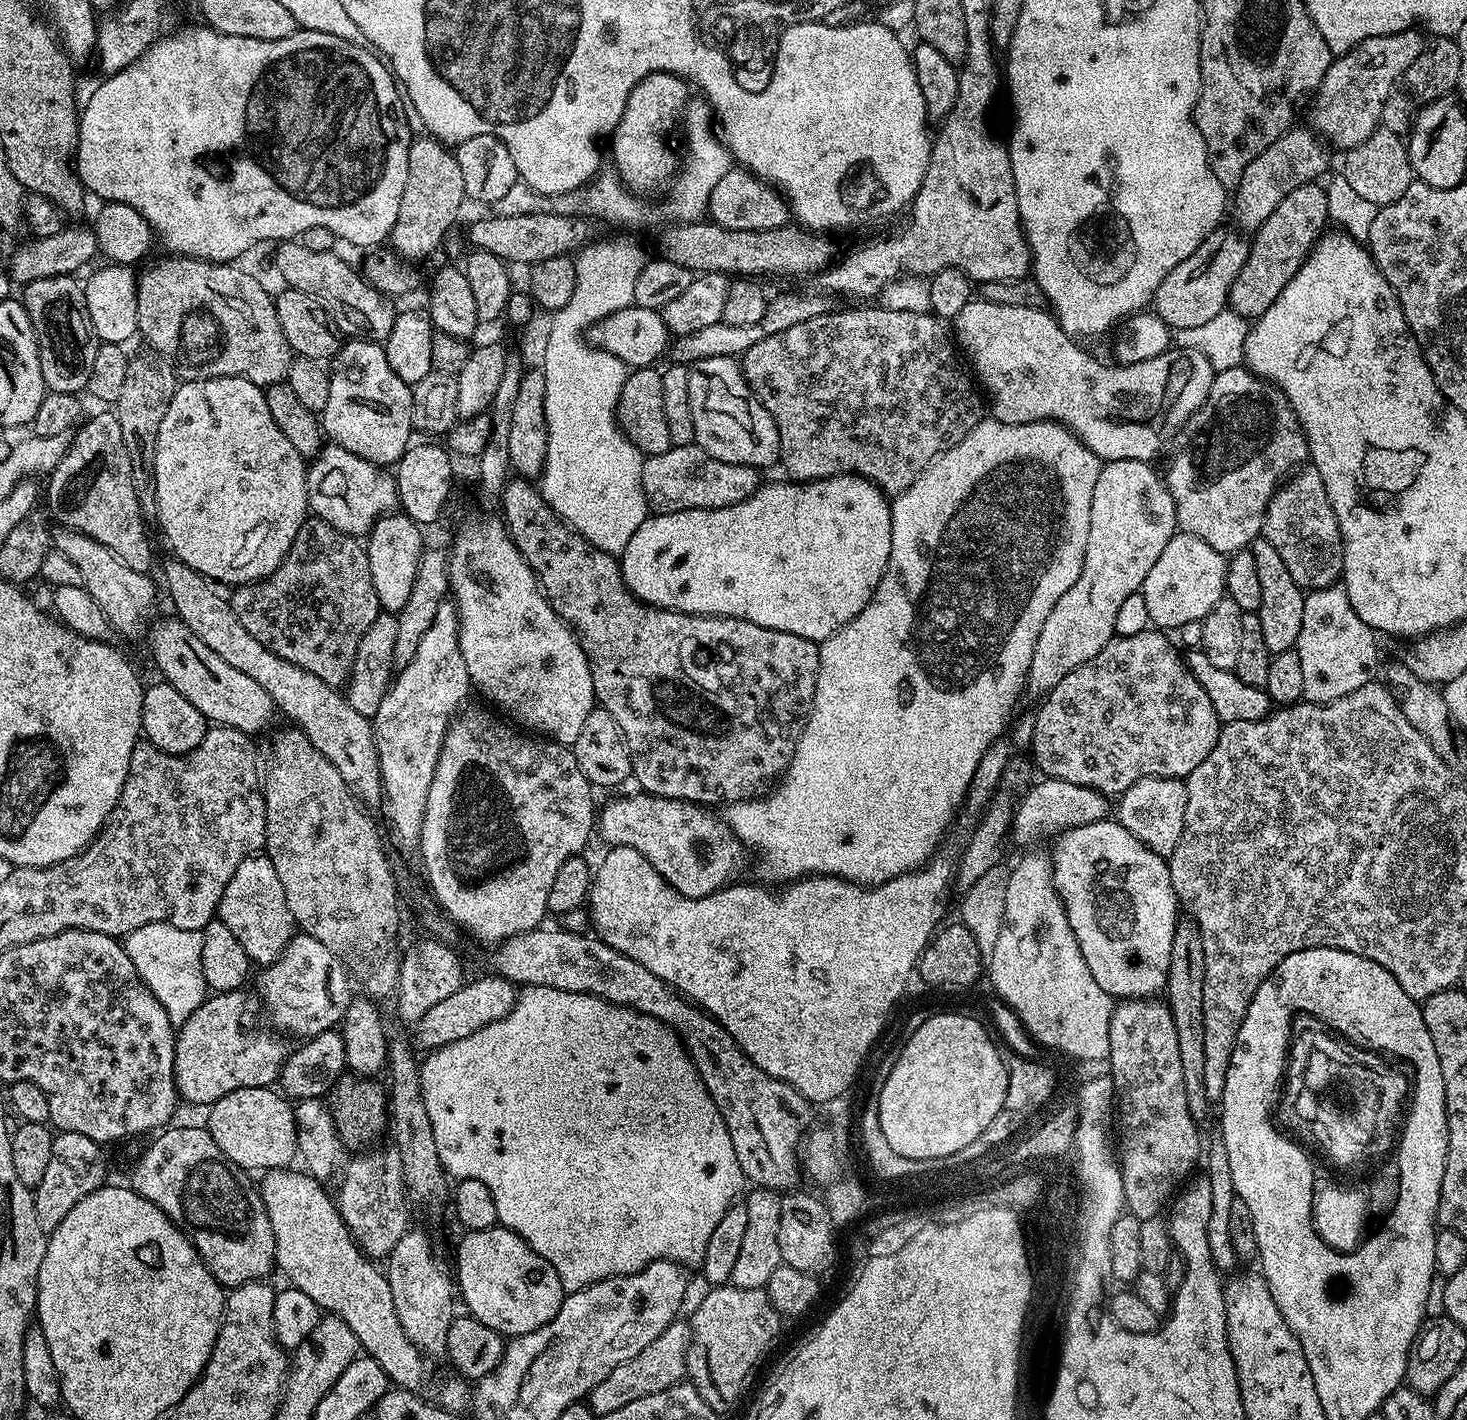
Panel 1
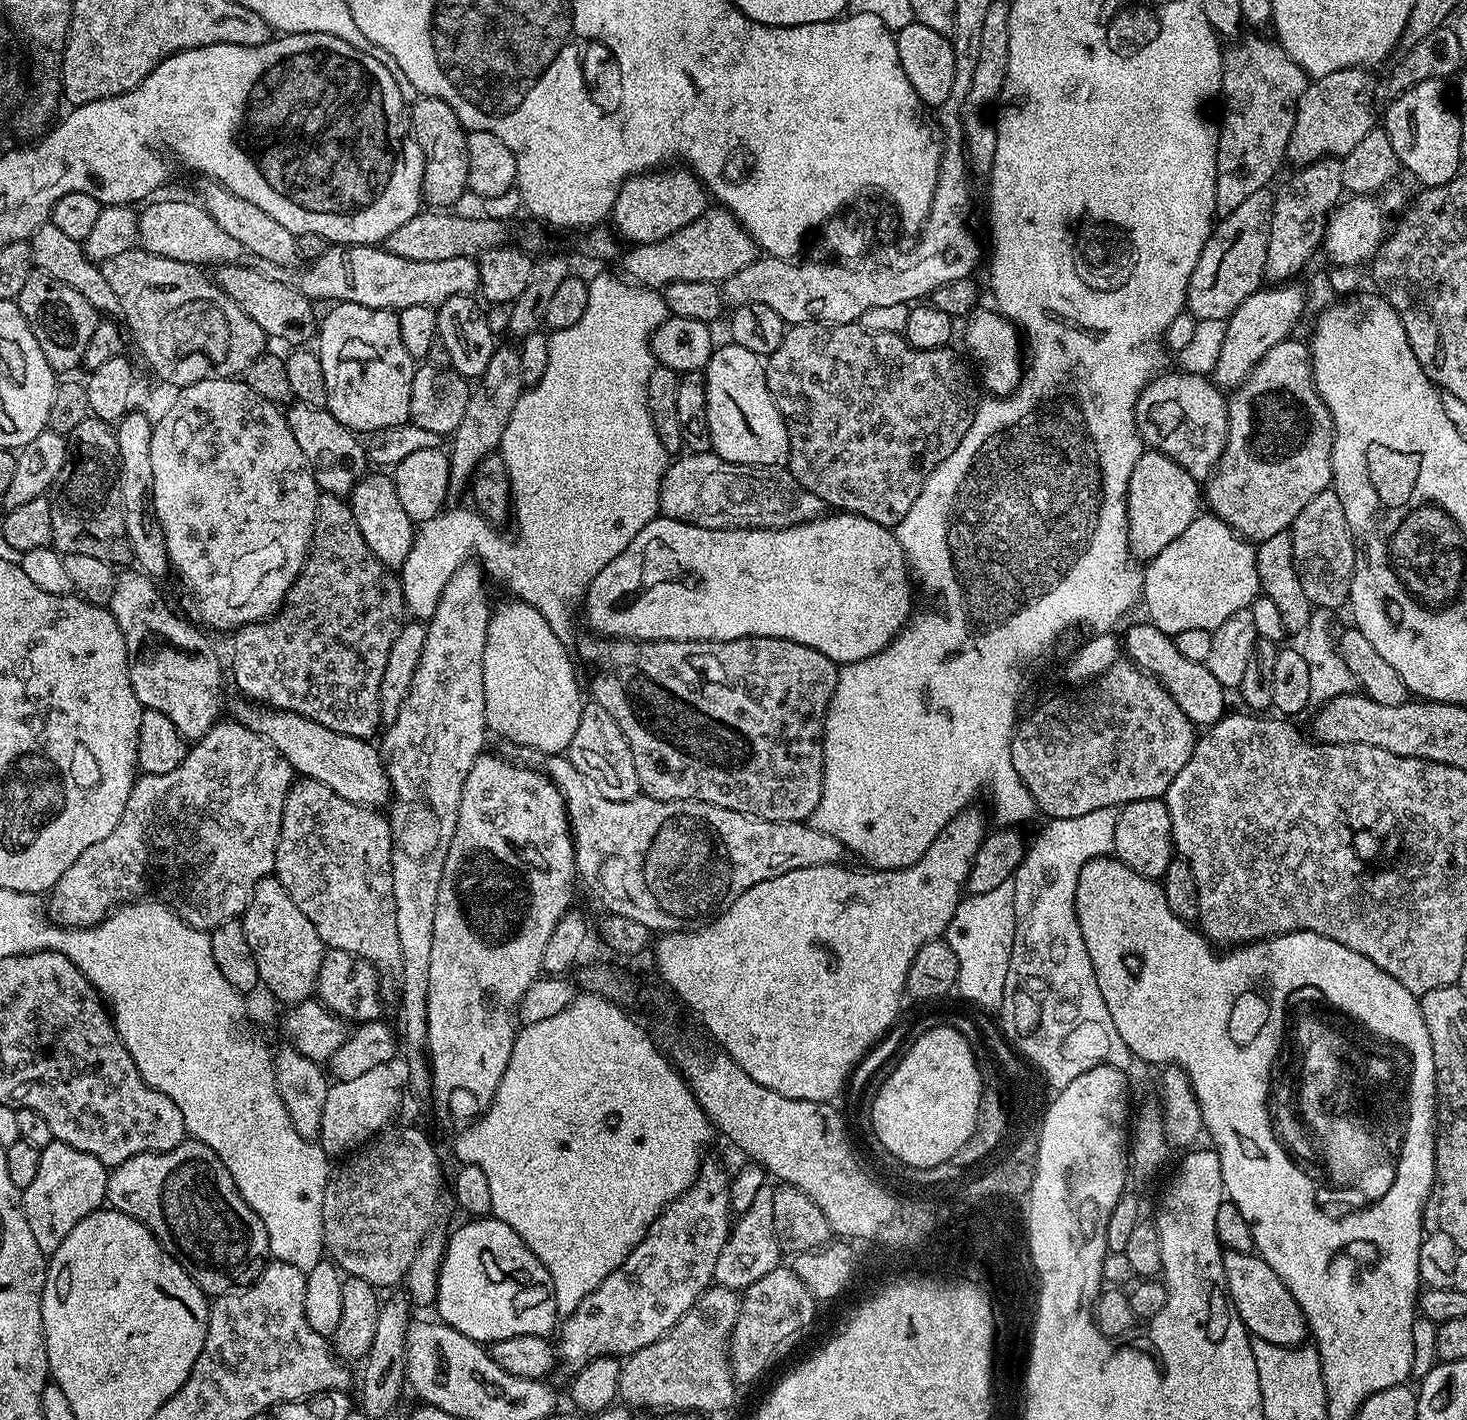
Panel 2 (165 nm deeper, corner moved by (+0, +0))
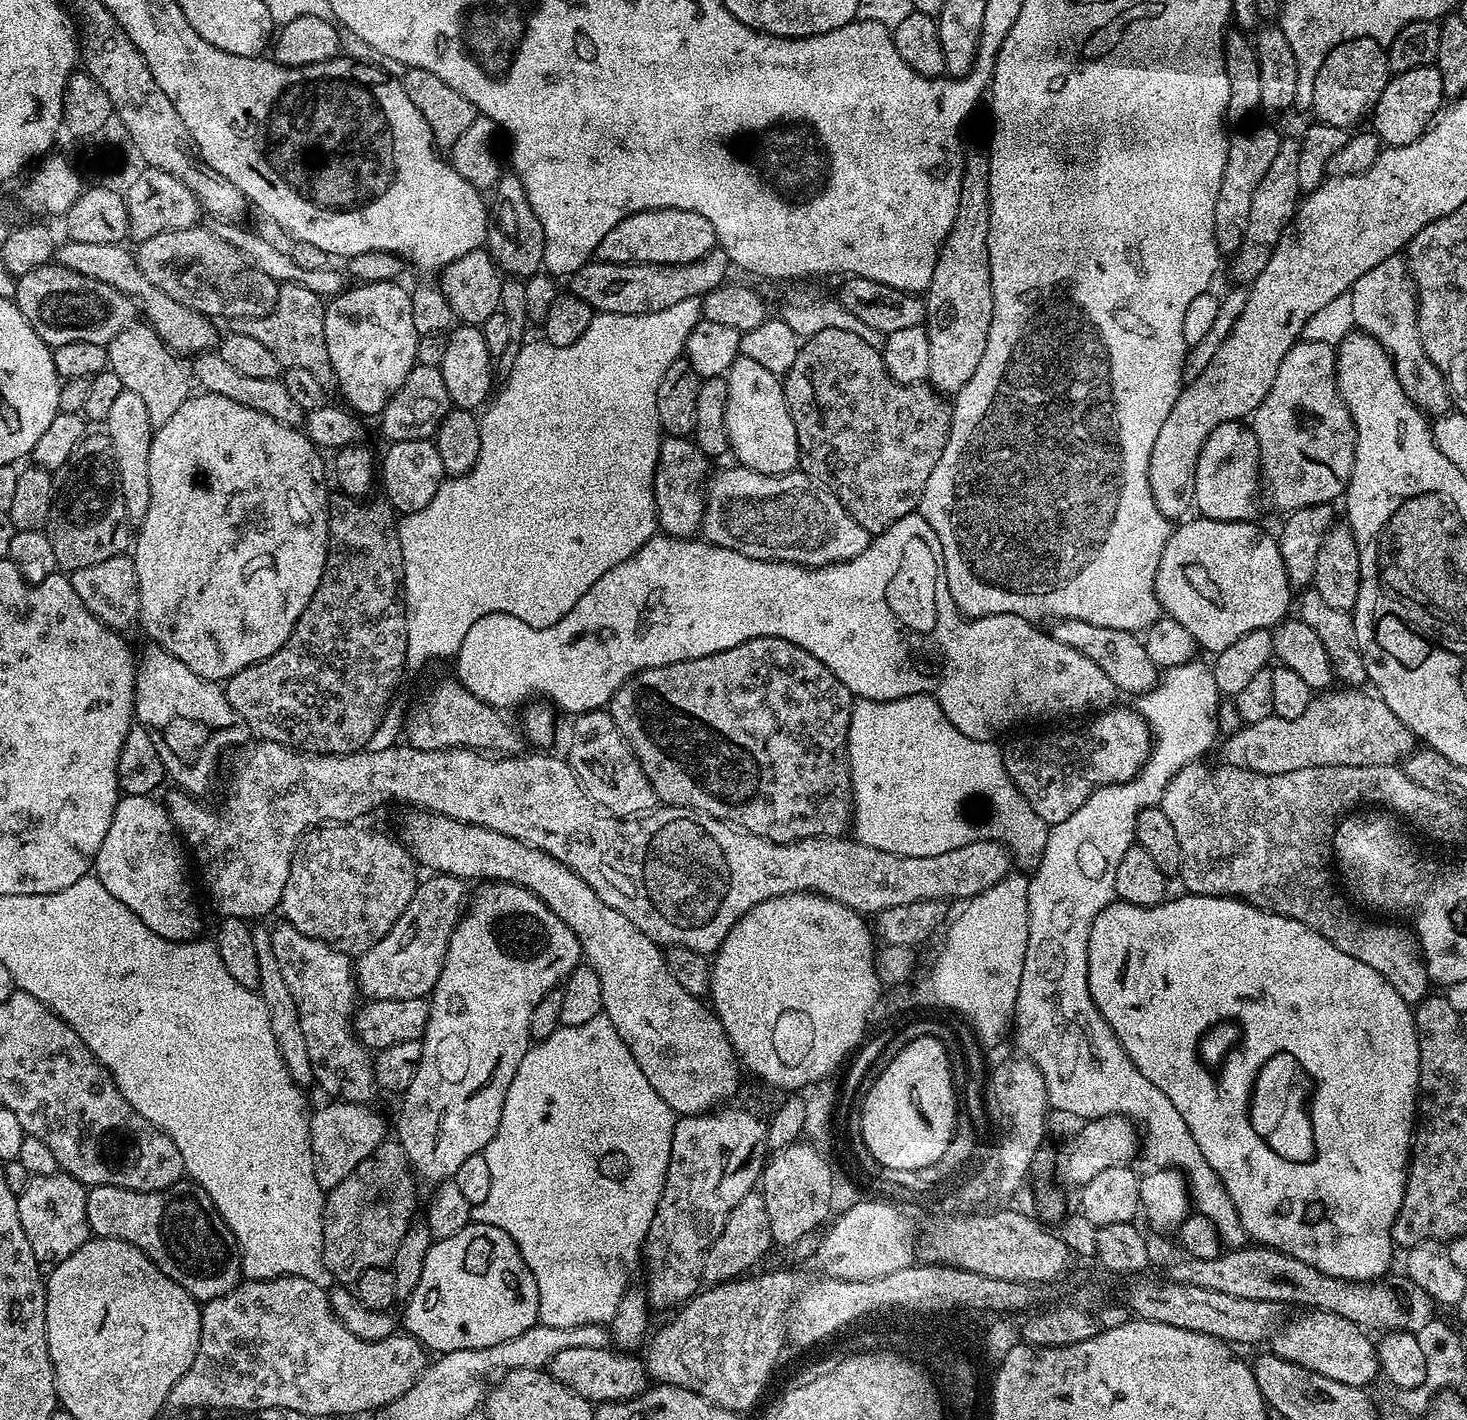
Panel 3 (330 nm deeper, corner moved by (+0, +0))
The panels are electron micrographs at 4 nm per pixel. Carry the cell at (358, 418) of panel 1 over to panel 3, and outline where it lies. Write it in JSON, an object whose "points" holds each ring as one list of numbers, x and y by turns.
{"points":[[383,280,373,284,357,283,352,287,327,301,324,310,326,349,329,351,334,384,340,387,340,392,344,395,343,403,361,417,376,418,384,411,390,398,398,394,410,370,416,367,416,347,420,341,420,335,414,330,412,292,404,289,400,282]]}

